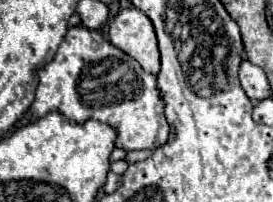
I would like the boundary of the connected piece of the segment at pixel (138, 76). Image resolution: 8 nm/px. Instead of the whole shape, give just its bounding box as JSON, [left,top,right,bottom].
[30,25,170,149]

